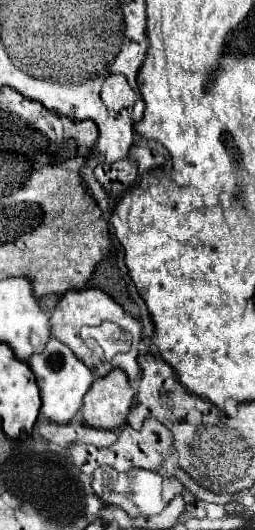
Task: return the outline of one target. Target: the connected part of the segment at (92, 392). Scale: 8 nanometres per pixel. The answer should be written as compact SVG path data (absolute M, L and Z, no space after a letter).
M121 369L95 379L83 399L83 421L99 429L115 429L125 425L125 417L133 407L133 389Z

